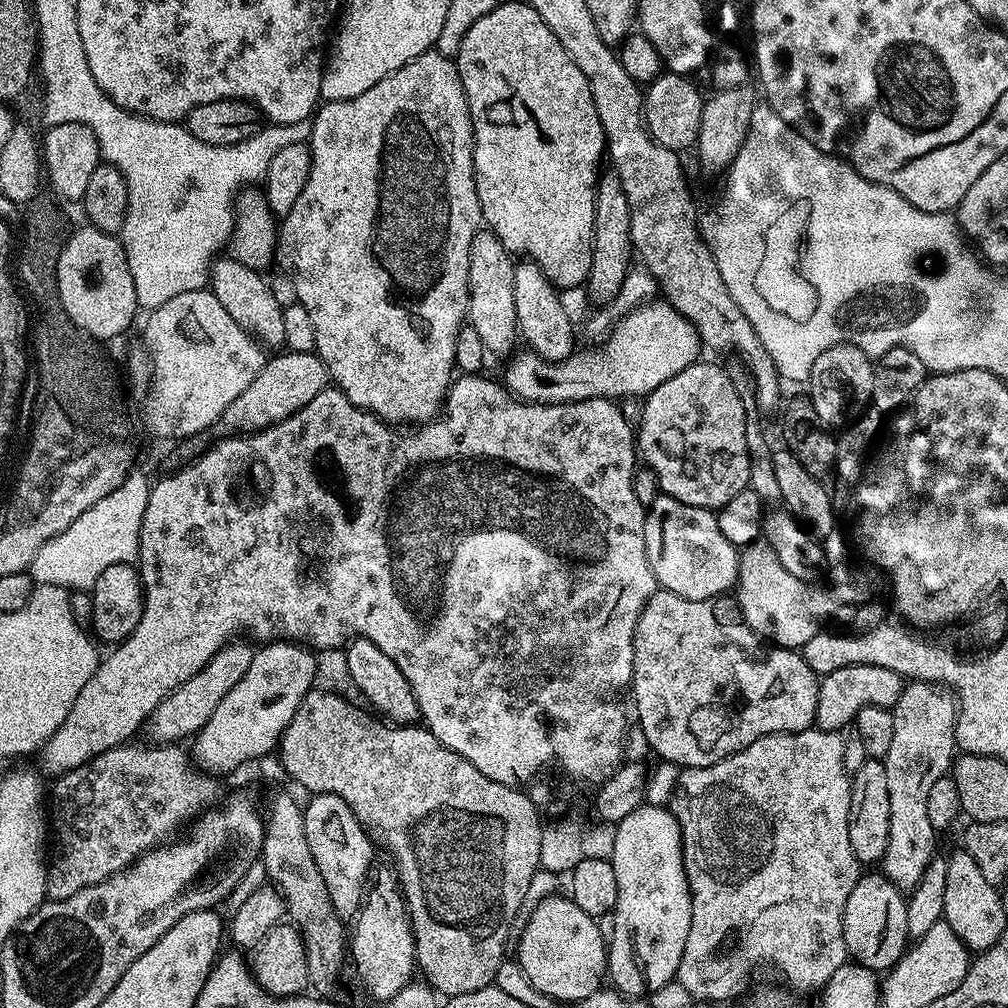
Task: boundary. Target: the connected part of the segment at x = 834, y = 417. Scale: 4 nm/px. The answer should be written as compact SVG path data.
M839 344L826 350L814 361L814 370L806 381L817 420L829 430L840 430L859 420L872 403L875 377L873 357L858 350L858 346Z

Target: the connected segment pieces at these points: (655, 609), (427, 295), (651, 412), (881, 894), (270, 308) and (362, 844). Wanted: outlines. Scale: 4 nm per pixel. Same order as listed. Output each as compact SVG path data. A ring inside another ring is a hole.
M658 590L648 599L647 606L644 607L643 614L634 634L634 674L630 685L630 696L636 699L634 704L634 716L640 719L639 731L646 734L646 742L653 753L657 752L664 760L669 760L672 764L680 764L681 769L701 768L710 766L714 762L722 762L722 758L732 756L738 750L750 746L750 742L758 742L758 738L778 734L779 732L801 732L813 727L816 723L816 707L818 706L819 690L821 681L816 672L804 661L803 655L799 651L791 648L779 646L769 647L769 652L764 652L761 656L752 656L752 651L756 648L758 637L747 624L737 622L737 624L727 624L724 620L716 617L713 605L706 600L687 600L673 592Z
M436 51L423 52L406 66L394 70L394 74L382 78L382 82L374 82L374 86L370 86L366 94L358 94L358 98L330 100L317 107L311 117L312 161L308 181L302 186L302 194L298 194L298 202L294 202L290 214L283 216L278 224L278 260L292 271L290 276L296 285L296 299L310 313L315 353L328 367L331 383L359 408L367 408L380 419L400 426L416 426L433 419L441 411L444 397L453 383L456 368L454 338L458 338L458 330L466 323L468 314L470 242L482 220L472 165L472 119L462 78L455 59Z
M697 362L686 366L686 370L682 370L682 374L674 374L674 378L662 382L662 386L658 386L652 392L648 393L646 399L643 401L643 404L645 403L644 410L640 414L640 428L638 424L638 452L642 457L643 463L655 472L659 482L659 491L663 495L672 496L678 502L686 502L690 506L719 510L723 504L730 502L730 498L734 498L734 494L738 494L738 490L749 487L750 454L747 453L746 446L747 418L744 414L742 398L739 396L739 390L732 383L731 375L727 371L724 373L716 364L704 363Z
M883 874L861 875L846 900L842 918L842 934L846 938L849 957L872 972L887 973L904 956L910 944L907 910L905 893L893 880Z
M224 254L224 257L213 259L210 265L210 290L222 302L226 314L238 322L238 326L247 328L255 334L265 345L283 345L284 335L282 334L283 307L272 293L272 285L266 279L263 280L257 269L246 266L242 262L233 260L231 255Z
M329 792L313 795L308 803L303 805L303 809L306 840L310 842L310 852L314 854L318 870L322 870L326 890L330 890L330 902L334 902L334 910L341 918L355 917L360 911L360 905L366 895L366 885L373 871L373 837L350 810L350 806L346 806L342 798Z

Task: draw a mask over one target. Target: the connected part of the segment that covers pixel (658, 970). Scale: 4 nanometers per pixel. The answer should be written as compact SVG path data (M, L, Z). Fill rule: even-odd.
M651 802L645 803L638 810L634 810L634 814L626 814L626 818L622 818L622 822L615 825L614 832L614 848L610 857L614 866L614 875L618 881L618 902L614 911L611 913L612 920L612 936L607 941L608 945L608 971L607 975L612 976L615 991L622 996L629 998L643 997L643 992L656 992L659 988L664 988L668 983L676 980L676 971L682 962L682 952L686 950L686 937L690 934L690 918L692 917L692 895L690 894L690 886L686 878L686 870L684 869L684 847L682 846L682 838L680 837L680 823L676 821L676 816L667 807L655 808Z

